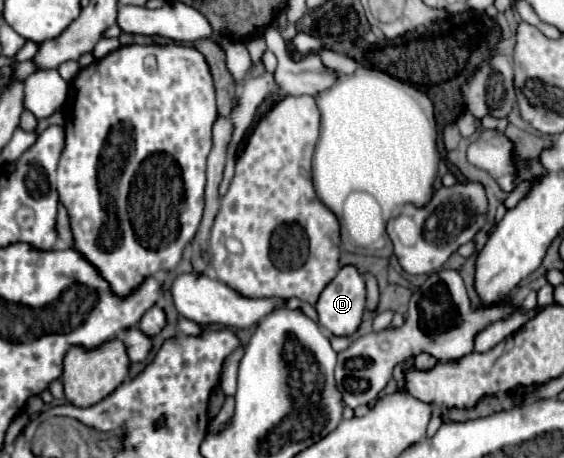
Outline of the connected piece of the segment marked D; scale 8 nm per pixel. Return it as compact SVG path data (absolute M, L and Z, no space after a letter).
M341 267L325 285L315 309L323 329L333 335L353 335L365 309L365 279L357 267Z

